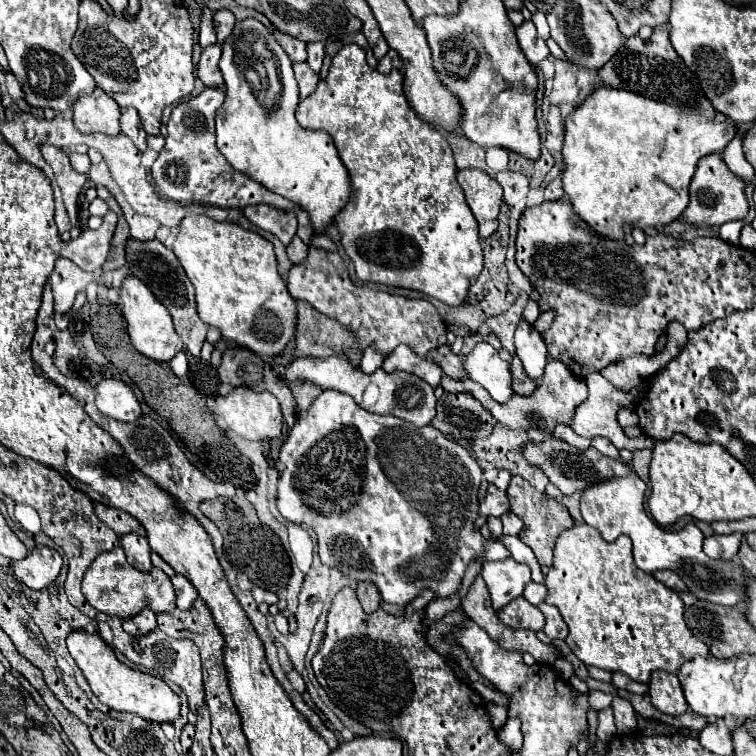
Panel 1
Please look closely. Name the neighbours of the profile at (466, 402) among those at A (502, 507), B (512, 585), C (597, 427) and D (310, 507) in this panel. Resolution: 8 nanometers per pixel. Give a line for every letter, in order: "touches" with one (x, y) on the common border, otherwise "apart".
A: apart
B: apart
C: apart
D: touches (443, 433)

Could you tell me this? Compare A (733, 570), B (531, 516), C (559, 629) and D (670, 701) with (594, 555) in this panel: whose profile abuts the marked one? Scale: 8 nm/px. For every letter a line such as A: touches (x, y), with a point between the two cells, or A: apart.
A: touches (614, 540)
B: touches (555, 541)
C: touches (561, 616)
D: touches (658, 670)

